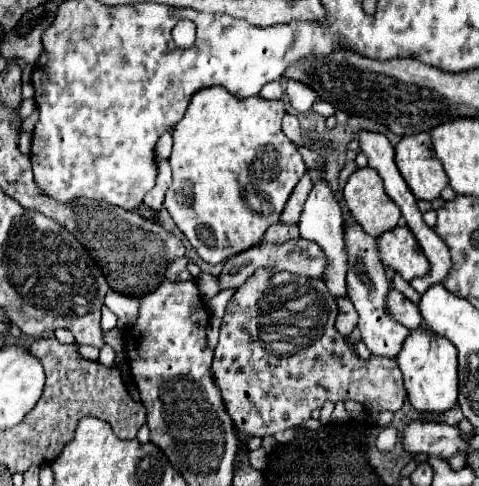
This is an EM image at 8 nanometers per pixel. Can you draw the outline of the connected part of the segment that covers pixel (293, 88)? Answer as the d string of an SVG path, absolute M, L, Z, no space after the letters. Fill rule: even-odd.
M295 80L283 82L283 90L285 90L293 110L297 110L297 112L309 112L313 102L317 100L317 94L311 88L305 88L305 84L297 84Z

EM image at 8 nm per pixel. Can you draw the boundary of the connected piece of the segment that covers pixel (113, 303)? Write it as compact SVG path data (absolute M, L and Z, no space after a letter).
M109 288L109 292L105 294L105 306L119 316L119 324L125 328L129 328L129 324L133 324L133 320L137 318L137 298L115 292L113 288Z

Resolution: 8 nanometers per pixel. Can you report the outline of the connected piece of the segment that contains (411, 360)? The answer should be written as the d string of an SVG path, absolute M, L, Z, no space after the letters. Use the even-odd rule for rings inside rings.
M415 328L397 354L409 402L419 412L445 412L457 404L457 348L429 328Z

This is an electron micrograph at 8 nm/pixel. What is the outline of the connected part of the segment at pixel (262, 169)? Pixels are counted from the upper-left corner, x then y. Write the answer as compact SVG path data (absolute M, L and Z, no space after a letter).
M203 88L201 92L197 92L193 98L191 98L191 104L185 112L185 118L177 124L177 128L173 130L173 156L171 156L171 168L173 168L173 184L169 186L167 190L167 196L165 196L165 206L171 214L171 218L175 220L177 228L185 234L185 238L191 242L191 246L197 250L197 254L201 256L203 262L207 264L221 264L225 262L229 256L235 256L243 250L249 250L253 246L257 246L261 240L263 240L263 234L269 226L277 224L279 222L279 216L283 212L283 206L287 202L287 198L291 196L295 184L299 182L299 178L303 176L303 172L307 170L297 146L293 142L287 140L287 136L283 134L281 130L281 120L285 116L285 102L283 100L261 100L259 96L253 96L249 100L237 100L235 96L229 96L229 92L225 92L225 88Z

